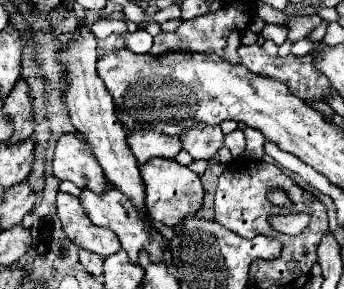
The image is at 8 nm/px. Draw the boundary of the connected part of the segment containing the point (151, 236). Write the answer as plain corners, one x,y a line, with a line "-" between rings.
107,187
101,195
97,195
97,193
93,193
91,189
83,189
81,195
79,195
79,201
81,201
85,213
89,215
89,219
91,219
95,225
107,227
107,229
111,229
111,231
119,237
121,247
127,251
127,255
129,255
129,259
131,259
133,263
137,263
137,255
139,255
141,249
149,251
149,255
151,255
153,261
163,261
161,235
159,235
155,229
147,229
147,227
145,227
145,223
143,223
143,221
139,219
139,215
137,215
137,211
133,209
133,205
129,203
129,199
127,199
121,191
117,191
115,187

